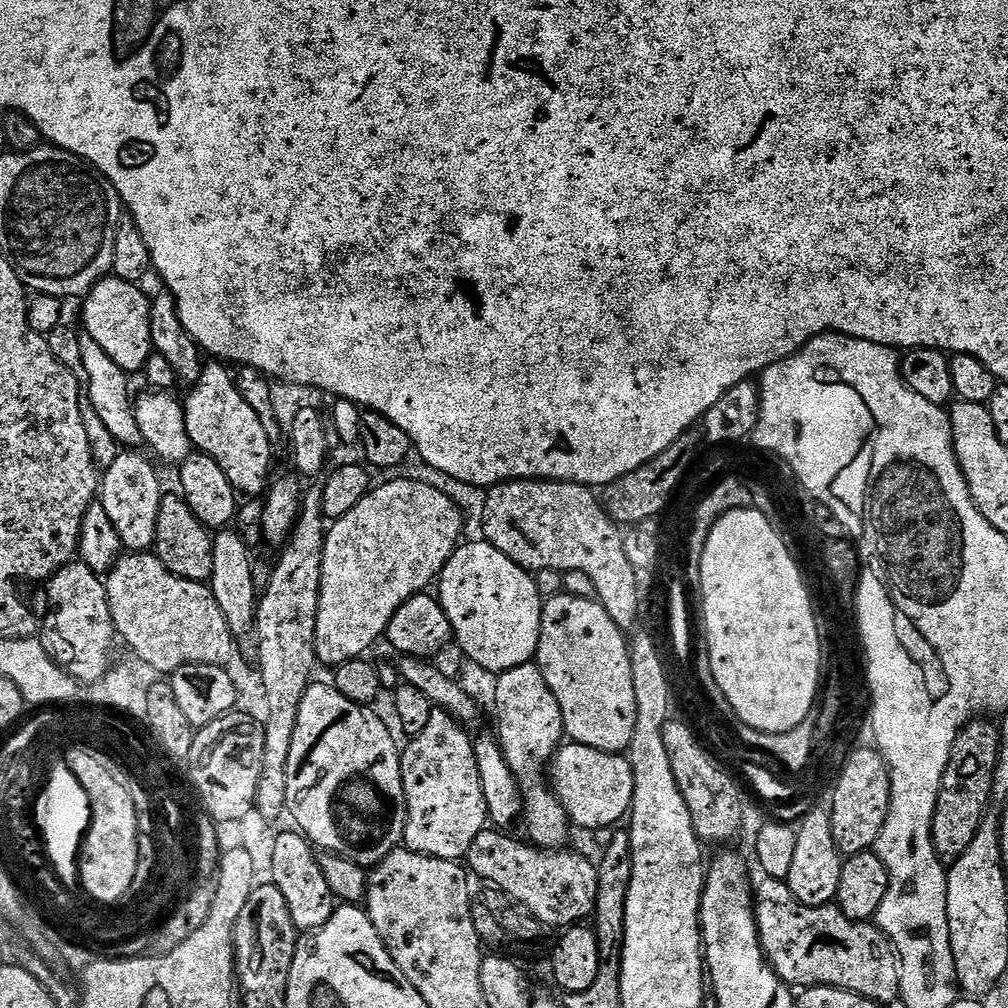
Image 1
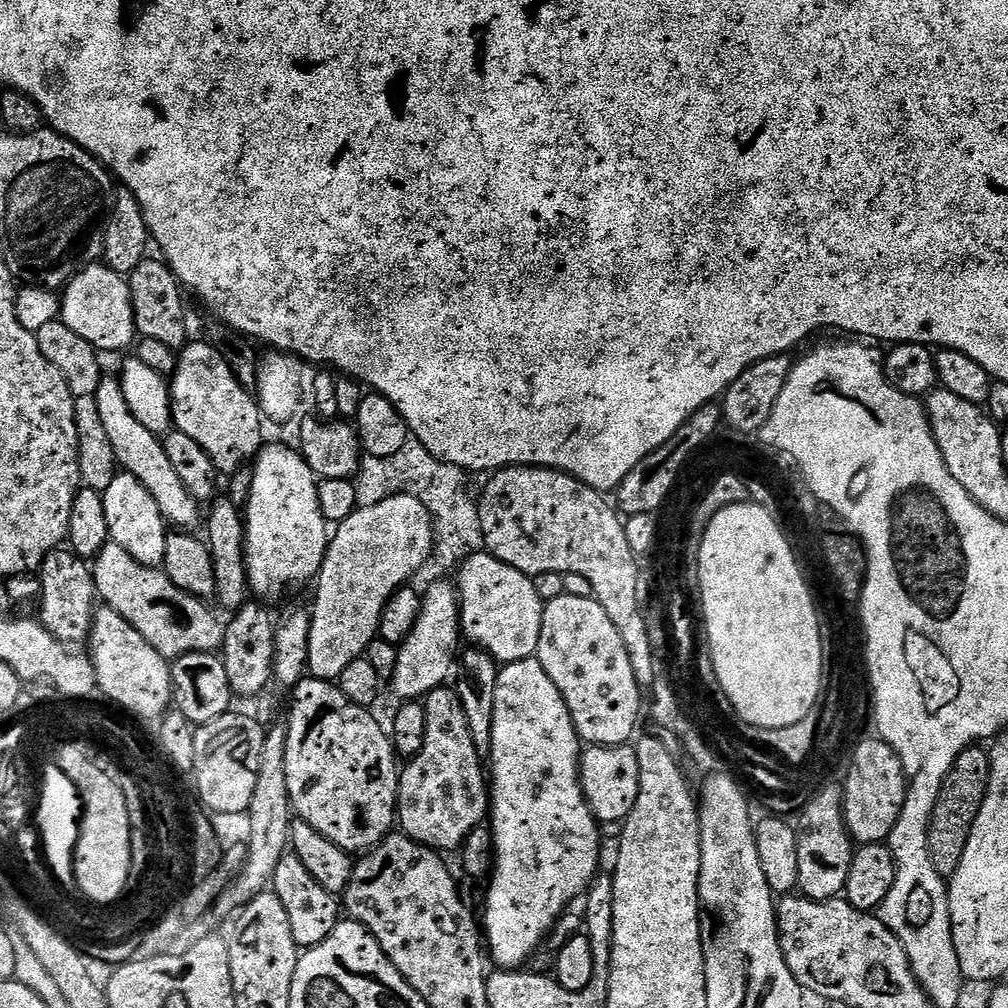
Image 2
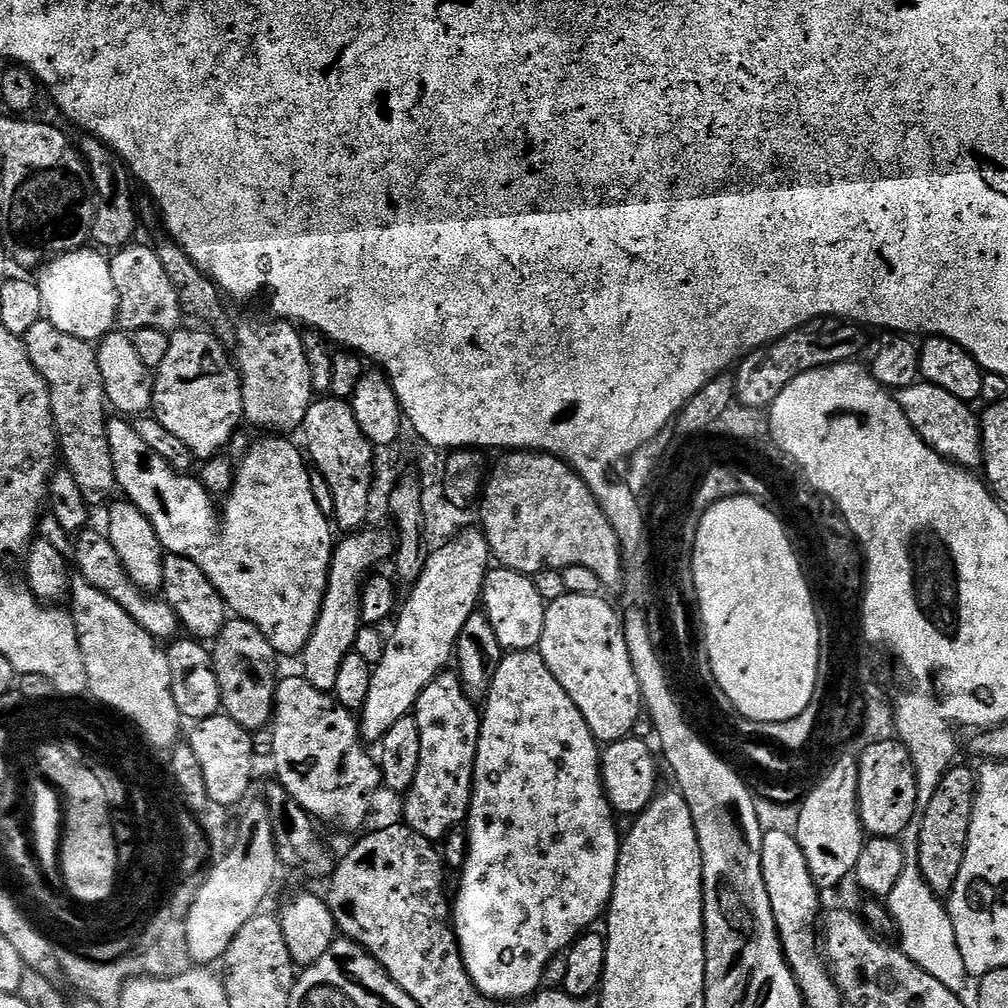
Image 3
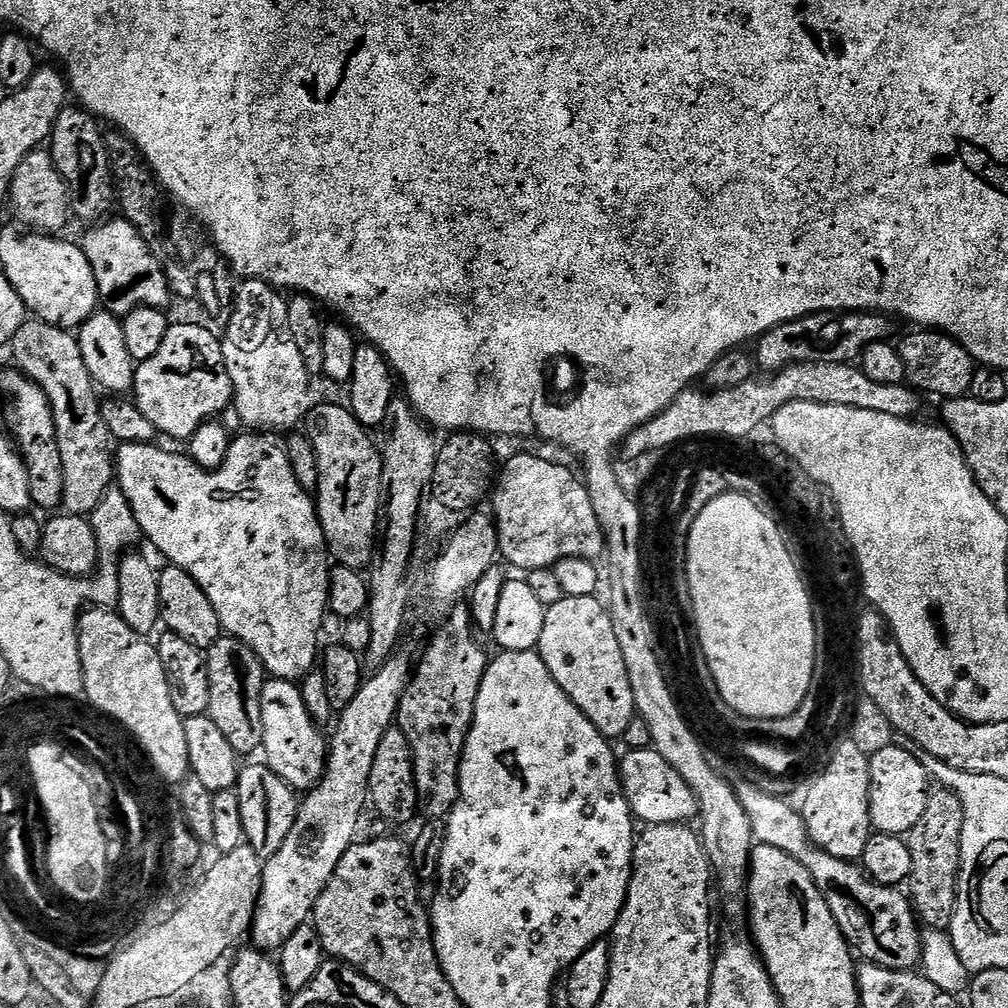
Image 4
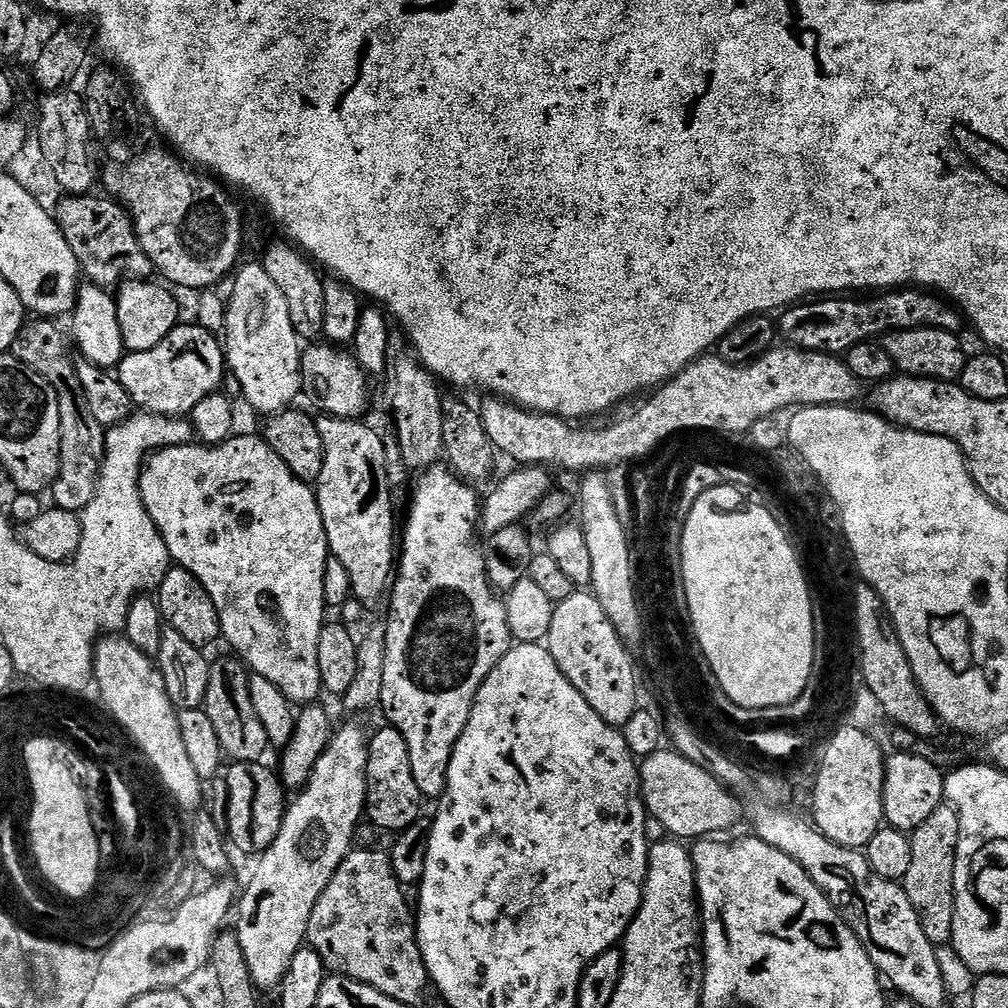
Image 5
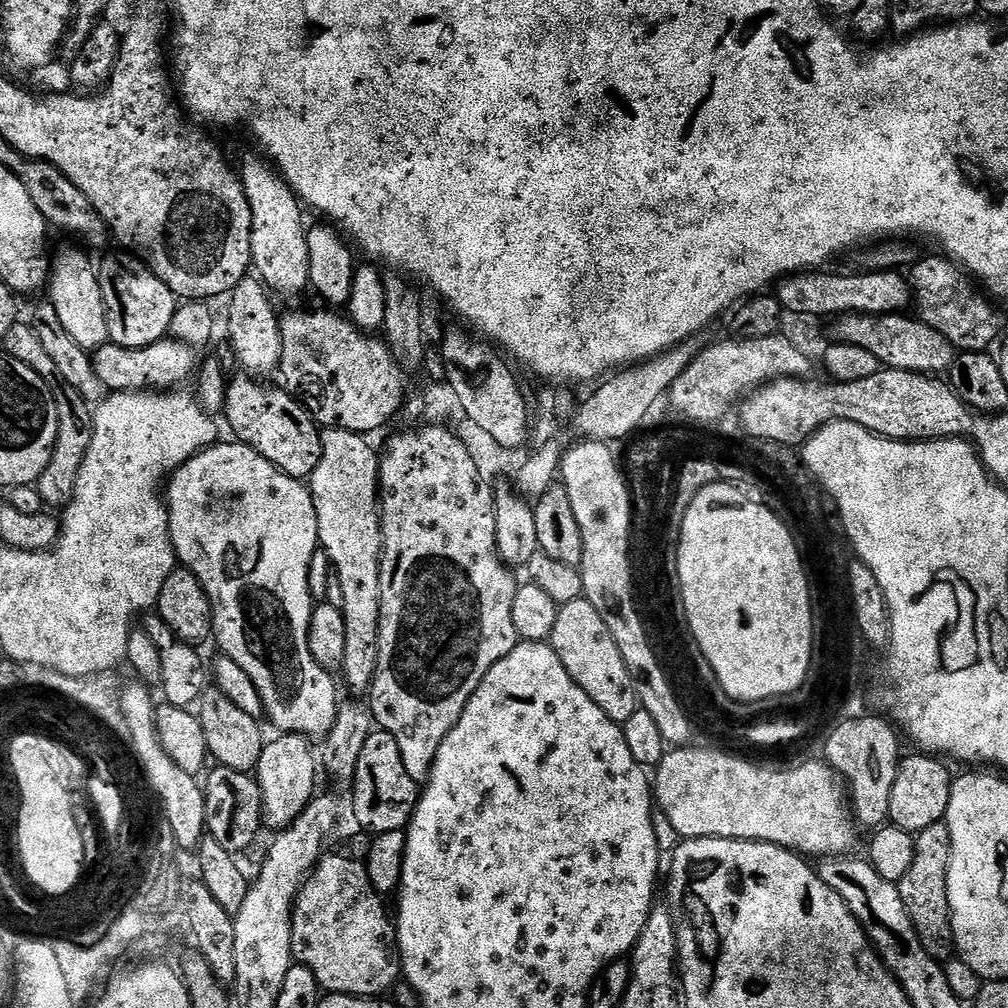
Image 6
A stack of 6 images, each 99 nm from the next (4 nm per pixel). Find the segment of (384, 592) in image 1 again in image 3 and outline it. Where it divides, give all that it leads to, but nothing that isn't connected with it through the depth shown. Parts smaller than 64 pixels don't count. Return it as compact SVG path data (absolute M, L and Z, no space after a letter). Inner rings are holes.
M365 527L353 531L344 541L335 545L332 554L332 565L328 575L328 589L318 614L318 622L312 631L310 642L302 653L304 669L302 675L318 690L334 693L334 682L338 682L338 670L342 666L342 658L353 651L355 638L362 621L360 618L360 593L364 591L364 581L368 579L372 568L379 560L393 555L394 536L391 531L384 532L379 527Z

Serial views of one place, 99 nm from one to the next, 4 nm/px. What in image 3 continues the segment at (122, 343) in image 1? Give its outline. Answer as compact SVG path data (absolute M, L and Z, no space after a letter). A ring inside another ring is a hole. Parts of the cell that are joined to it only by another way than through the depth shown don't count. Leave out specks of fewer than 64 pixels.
M85 246L79 248L77 252L68 252L56 260L48 261L39 269L38 275L40 277L35 283L42 294L43 319L49 320L54 326L58 326L58 330L63 330L65 334L74 334L74 338L99 342L117 327L119 296L111 277L109 257L103 251L92 246Z

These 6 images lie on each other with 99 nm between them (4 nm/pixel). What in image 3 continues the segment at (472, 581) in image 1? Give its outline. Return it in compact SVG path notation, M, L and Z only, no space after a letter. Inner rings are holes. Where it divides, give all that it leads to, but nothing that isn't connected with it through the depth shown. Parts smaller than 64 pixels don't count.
M496 566L484 580L482 611L488 617L498 642L508 652L527 652L535 649L542 638L544 625L544 599L538 594L534 582L527 575Z

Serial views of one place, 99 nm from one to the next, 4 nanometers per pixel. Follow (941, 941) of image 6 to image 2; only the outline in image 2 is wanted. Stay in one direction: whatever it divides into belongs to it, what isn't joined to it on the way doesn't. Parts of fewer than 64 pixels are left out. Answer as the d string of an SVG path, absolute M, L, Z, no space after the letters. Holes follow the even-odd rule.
M983 747L965 748L958 754L956 761L947 769L948 777L940 784L938 802L932 811L932 821L928 827L928 849L934 862L934 870L945 878L950 878L958 870L962 862L962 854L966 850L966 842L970 838L970 830L978 818L978 810L982 810L982 802L988 789L988 752Z

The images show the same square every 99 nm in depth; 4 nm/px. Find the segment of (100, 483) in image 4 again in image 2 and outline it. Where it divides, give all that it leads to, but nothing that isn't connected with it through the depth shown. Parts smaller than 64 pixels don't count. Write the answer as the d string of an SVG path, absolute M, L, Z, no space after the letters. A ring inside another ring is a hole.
M59 318L54 322L46 322L46 326L42 326L42 330L35 333L38 350L42 350L49 362L64 375L77 405L84 407L85 404L88 407L85 412L83 409L76 413L76 425L80 435L80 479L83 487L92 488L102 494L118 475L118 465L114 446L110 446L106 430L102 430L102 418L98 418L98 410L95 407L98 386L102 379L98 349L86 342L82 334L74 334L74 330L70 330L70 326L66 326Z

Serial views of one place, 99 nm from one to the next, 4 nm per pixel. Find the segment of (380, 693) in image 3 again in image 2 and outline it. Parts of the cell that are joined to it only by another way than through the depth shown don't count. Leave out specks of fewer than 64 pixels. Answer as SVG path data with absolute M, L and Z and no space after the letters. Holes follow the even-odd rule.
M445 578L430 587L428 593L422 596L420 613L410 630L410 634L397 647L397 665L390 681L392 692L400 702L416 702L427 697L436 688L445 687L453 679L458 668L458 653L462 648L462 629L460 626L460 597L455 583Z

